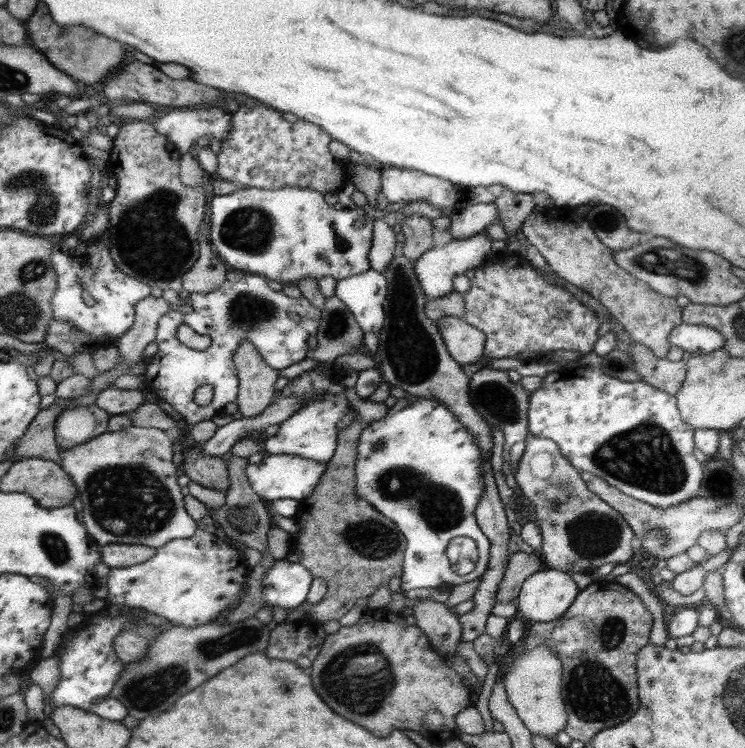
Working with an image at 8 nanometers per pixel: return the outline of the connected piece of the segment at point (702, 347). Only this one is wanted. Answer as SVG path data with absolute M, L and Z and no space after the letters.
M682 323L673 328L668 341L670 346L679 346L684 352L692 353L692 356L702 356L722 349L726 337L708 326Z

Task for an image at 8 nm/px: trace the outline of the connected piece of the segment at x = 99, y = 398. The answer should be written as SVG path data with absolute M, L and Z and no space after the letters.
M108 387L97 394L94 404L109 415L113 415L134 412L134 409L140 407L144 401L146 396L140 390Z

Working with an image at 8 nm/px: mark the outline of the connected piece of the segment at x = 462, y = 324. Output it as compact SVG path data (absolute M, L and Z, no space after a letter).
M443 316L436 321L446 349L460 365L478 363L484 356L486 333L457 316Z

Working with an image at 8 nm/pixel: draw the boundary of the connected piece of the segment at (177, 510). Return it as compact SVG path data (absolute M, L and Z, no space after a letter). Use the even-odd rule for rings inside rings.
M132 425L121 431L107 430L86 443L60 449L60 465L73 479L83 504L80 520L96 545L101 548L106 544L142 544L158 548L170 540L194 536L197 525L186 512L184 495L178 485L181 469L172 461L175 448L175 443L166 435L165 430ZM118 518L130 524L116 524Z

